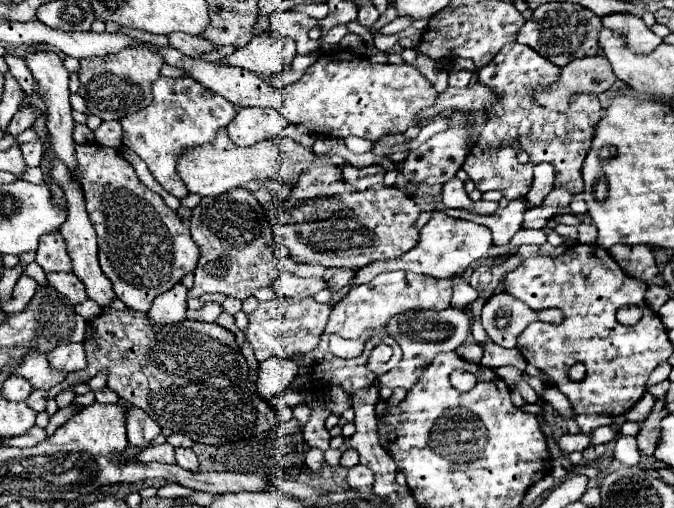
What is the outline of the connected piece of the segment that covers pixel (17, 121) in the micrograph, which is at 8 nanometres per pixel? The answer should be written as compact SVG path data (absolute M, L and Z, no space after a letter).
M32 106L20 108L20 110L14 114L14 118L10 120L10 124L8 124L8 134L18 136L18 134L22 134L26 128L30 128L34 122L36 122L36 112L34 112L34 108L32 108Z

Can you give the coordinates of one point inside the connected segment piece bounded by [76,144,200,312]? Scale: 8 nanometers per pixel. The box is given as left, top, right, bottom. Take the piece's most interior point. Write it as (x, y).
(144, 247)

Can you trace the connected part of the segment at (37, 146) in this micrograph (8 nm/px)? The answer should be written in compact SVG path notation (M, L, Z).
M34 140L28 144L20 144L20 150L24 154L24 160L28 166L38 166L40 158L42 158L42 142Z

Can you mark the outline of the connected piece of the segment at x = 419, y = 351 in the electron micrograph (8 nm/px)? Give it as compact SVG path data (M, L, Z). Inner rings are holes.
M446 308L440 312L424 312L424 310L412 310L412 312L402 312L392 316L386 328L388 336L392 336L398 346L404 352L404 358L400 360L398 368L390 370L388 374L378 378L378 386L390 386L390 388L404 388L406 392L412 390L412 386L418 382L418 374L432 364L434 356L440 352L452 352L456 350L466 338L470 336L470 318L464 310L458 308ZM434 322L434 326L430 324Z

